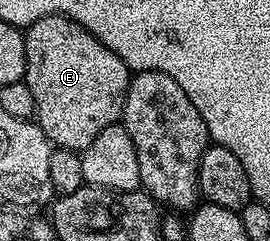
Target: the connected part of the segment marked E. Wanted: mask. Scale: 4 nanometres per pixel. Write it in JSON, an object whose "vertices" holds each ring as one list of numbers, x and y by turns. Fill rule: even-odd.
{"vertices":[[40,17,33,25,28,26,24,30,25,35,25,85,31,87,31,95,35,95,35,107,37,108,35,120,37,126,47,135,49,144,59,149,69,149,80,151,88,147,91,139,95,139,95,135,99,135,99,131,103,131,103,127,111,127,121,121,121,112,125,106,125,96,127,95,127,87,129,86,129,78,131,70,123,63,123,59,119,59,119,55,115,55,115,51,111,51,102,41,95,39,95,35,91,35,91,31,87,31,79,23,75,23,69,17]]}

